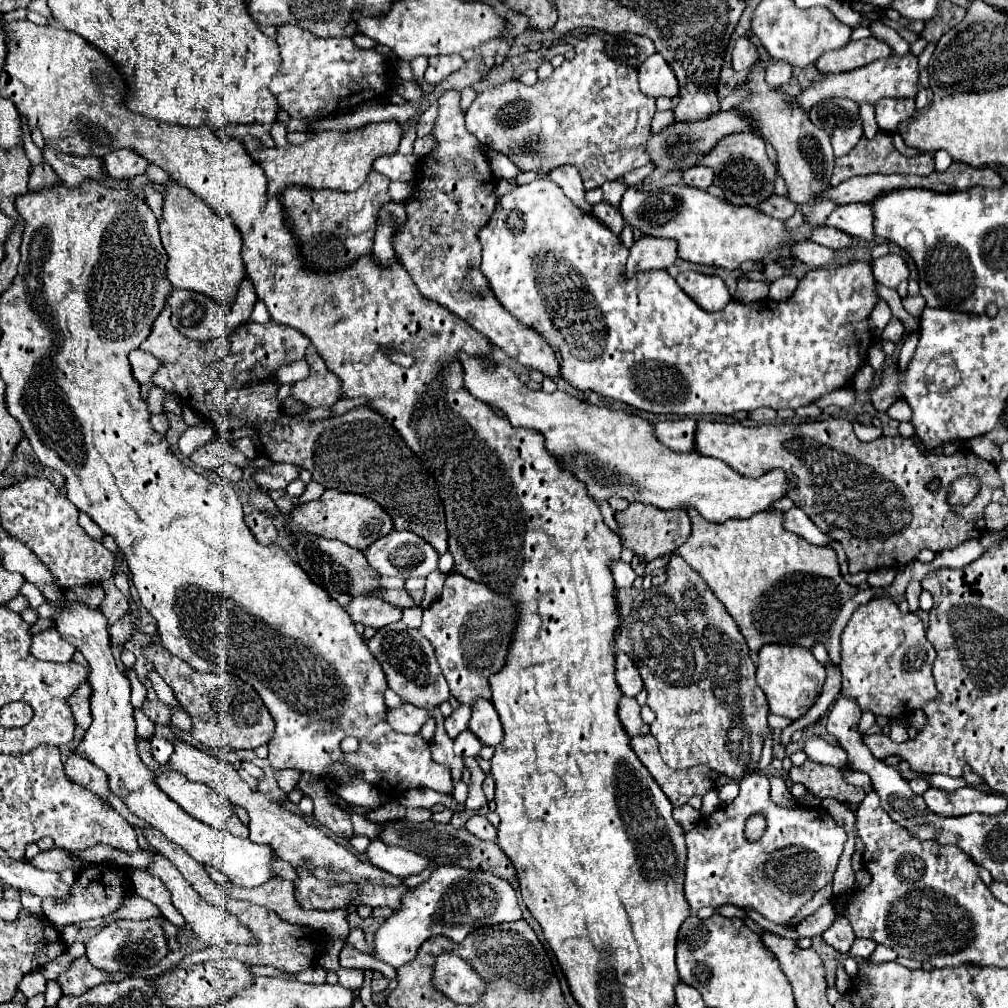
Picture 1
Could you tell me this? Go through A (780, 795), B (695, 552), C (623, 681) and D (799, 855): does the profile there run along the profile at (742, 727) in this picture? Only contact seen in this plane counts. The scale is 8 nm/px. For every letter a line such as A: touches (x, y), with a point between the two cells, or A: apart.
A: apart
B: touches (716, 596)
C: touches (634, 664)
D: touches (747, 774)

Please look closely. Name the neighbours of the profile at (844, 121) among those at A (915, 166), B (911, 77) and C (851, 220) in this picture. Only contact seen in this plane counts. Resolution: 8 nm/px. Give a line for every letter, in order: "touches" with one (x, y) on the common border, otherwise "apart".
A: touches (850, 149)
B: touches (833, 97)
C: apart

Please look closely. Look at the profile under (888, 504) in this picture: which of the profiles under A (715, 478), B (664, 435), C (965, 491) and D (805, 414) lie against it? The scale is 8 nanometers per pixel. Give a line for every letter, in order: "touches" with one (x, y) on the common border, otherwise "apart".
A: touches (748, 476)
B: touches (694, 436)
C: touches (973, 498)
D: touches (809, 420)

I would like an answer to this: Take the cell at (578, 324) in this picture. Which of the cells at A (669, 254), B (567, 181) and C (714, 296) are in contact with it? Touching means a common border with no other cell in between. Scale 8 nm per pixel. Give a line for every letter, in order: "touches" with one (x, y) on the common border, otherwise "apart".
A: touches (640, 271)
B: touches (567, 196)
C: touches (696, 302)

